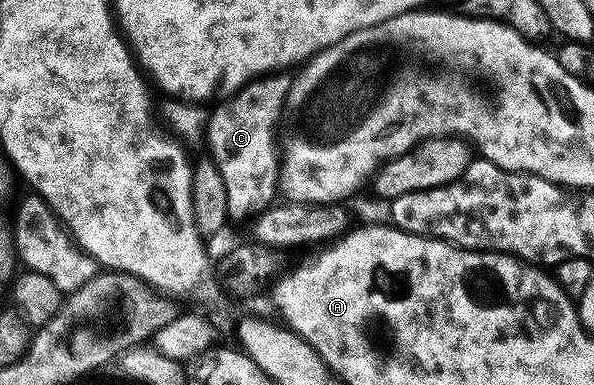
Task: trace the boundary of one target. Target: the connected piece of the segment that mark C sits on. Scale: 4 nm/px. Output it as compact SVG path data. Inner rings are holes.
M263 77L246 84L235 95L219 102L219 107L209 112L205 124L204 143L210 146L209 158L214 160L224 177L224 189L228 189L228 216L231 220L249 220L273 200L270 198L274 191L276 195L276 124L282 118L282 103L286 99L288 86L285 78L278 78L282 77Z

